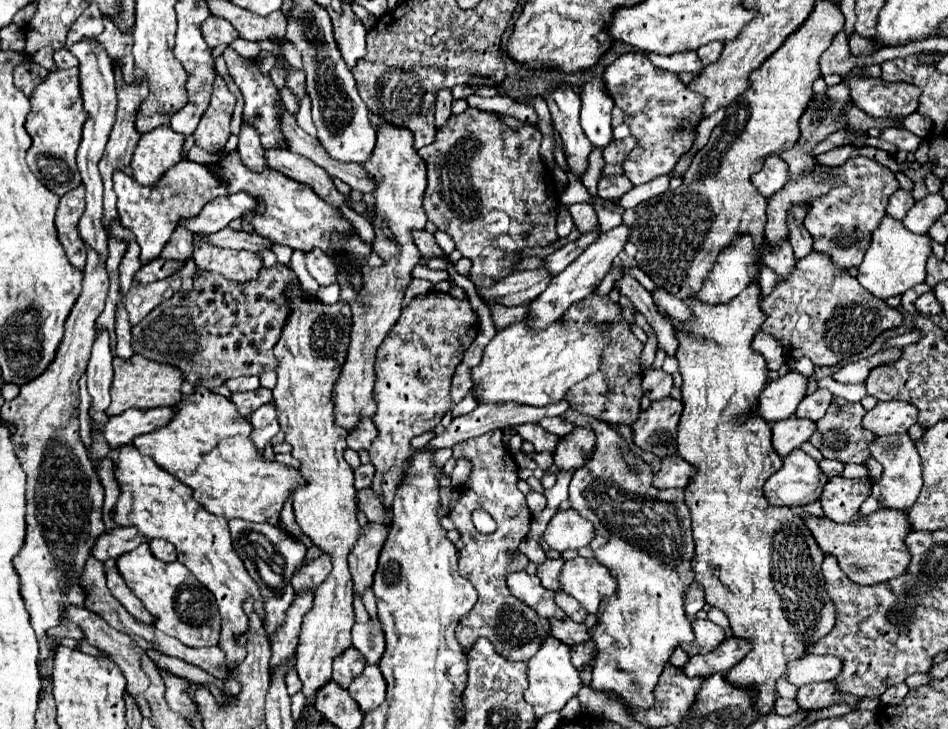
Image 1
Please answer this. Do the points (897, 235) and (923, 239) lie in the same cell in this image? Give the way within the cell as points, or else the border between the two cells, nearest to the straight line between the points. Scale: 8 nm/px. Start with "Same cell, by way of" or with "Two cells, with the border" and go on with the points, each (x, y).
Same cell, by way of (910, 238)

